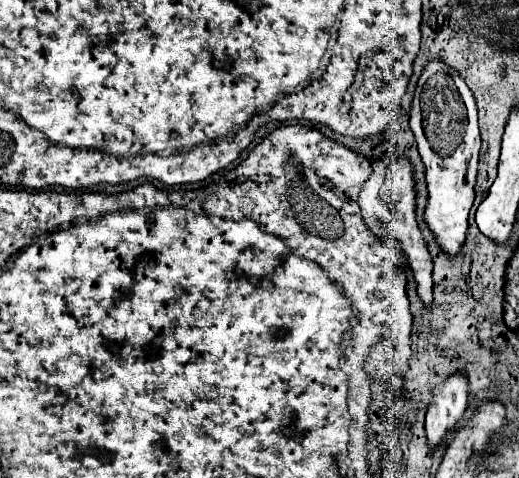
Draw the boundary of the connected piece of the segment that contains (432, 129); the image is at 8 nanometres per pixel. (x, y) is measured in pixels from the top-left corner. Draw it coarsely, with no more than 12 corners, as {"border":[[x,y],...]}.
{"border":[[425,64],[409,114],[425,220],[461,250],[479,164],[473,92]]}

